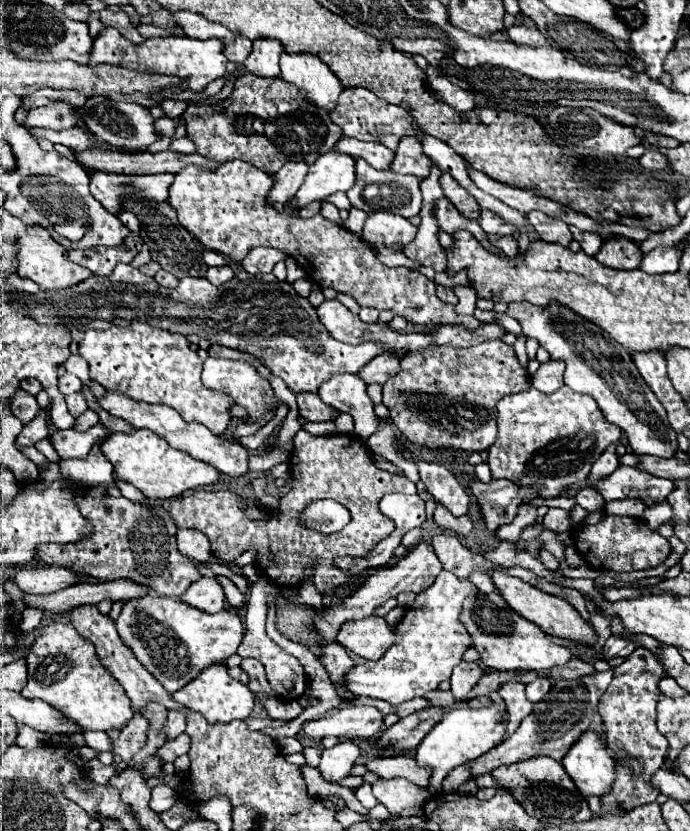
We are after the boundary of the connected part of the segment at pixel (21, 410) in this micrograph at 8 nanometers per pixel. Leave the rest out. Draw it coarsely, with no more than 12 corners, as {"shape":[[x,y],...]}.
{"shape":[[17,390],[9,398],[11,412],[31,422],[39,412],[35,396]]}

